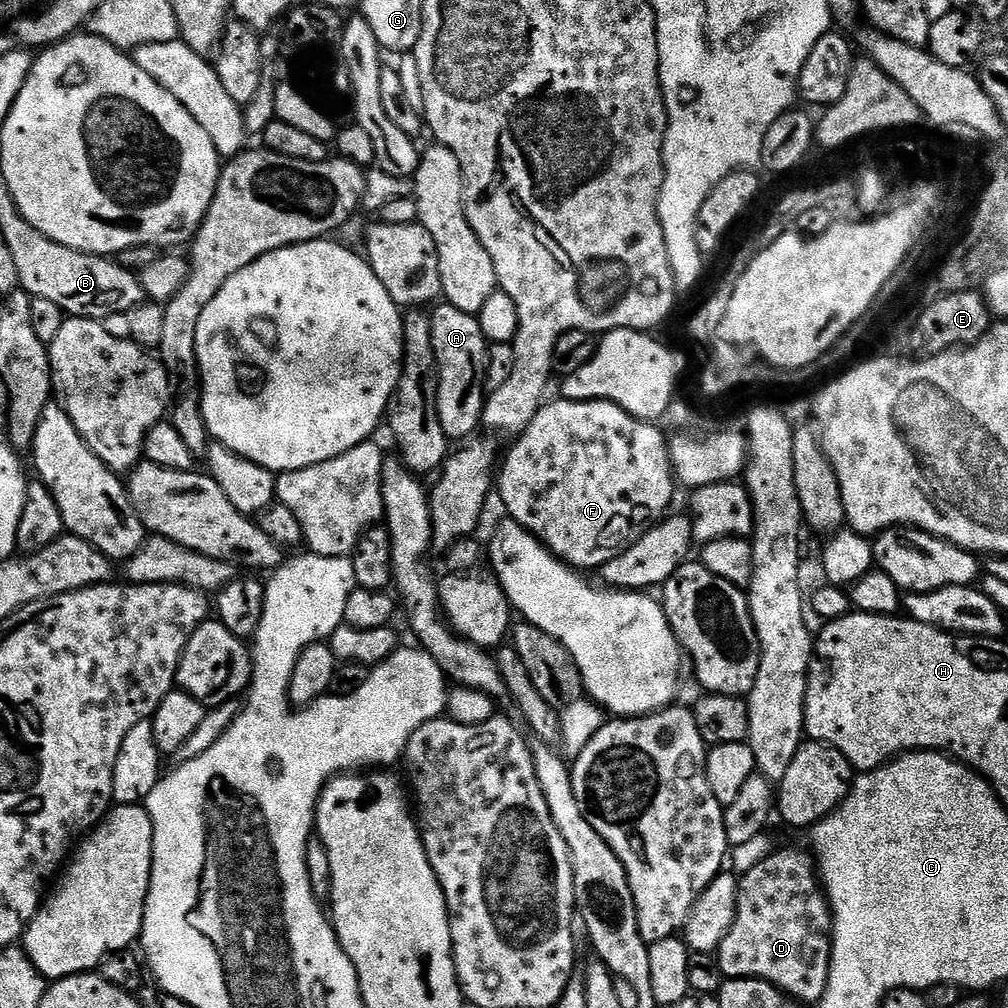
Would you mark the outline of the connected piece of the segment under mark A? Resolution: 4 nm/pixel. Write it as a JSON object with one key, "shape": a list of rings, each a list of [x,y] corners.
{"shape":[[[447,302],[436,307],[431,309],[430,315],[436,367],[440,373],[438,418],[449,441],[463,441],[475,433],[472,431],[476,427],[481,427],[484,418],[490,342],[484,337],[476,316],[466,314]]]}

